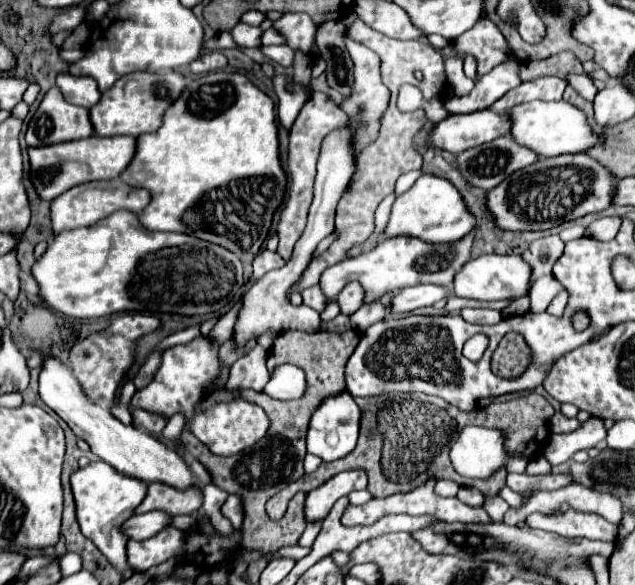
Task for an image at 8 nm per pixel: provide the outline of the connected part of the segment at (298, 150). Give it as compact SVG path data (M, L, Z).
M315 91L309 97L309 101L303 105L301 113L297 115L297 119L295 119L291 131L289 131L289 159L287 159L289 187L287 187L287 197L285 197L285 201L279 209L279 225L277 225L277 233L279 233L277 253L285 261L287 261L287 257L291 257L293 245L305 229L305 219L307 219L311 193L313 193L315 165L317 165L317 157L319 157L319 151L321 151L323 137L327 137L327 133L333 133L335 129L343 129L345 123L347 123L347 115L343 113L343 109L339 109L339 105L327 93Z

